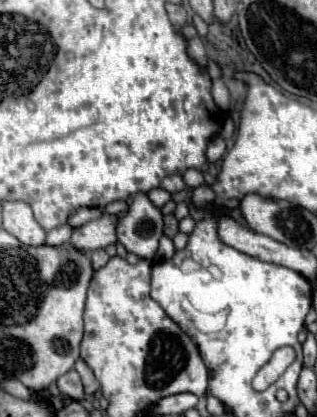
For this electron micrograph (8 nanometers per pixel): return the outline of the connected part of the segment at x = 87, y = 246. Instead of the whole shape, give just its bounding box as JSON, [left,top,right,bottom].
[72,214,118,252]

